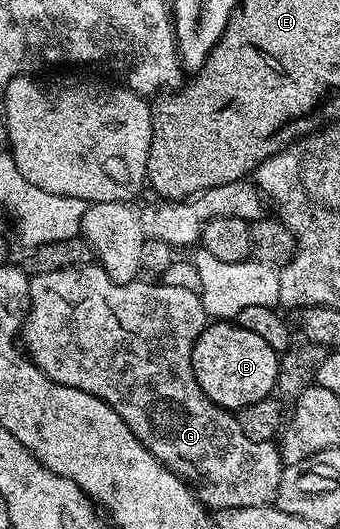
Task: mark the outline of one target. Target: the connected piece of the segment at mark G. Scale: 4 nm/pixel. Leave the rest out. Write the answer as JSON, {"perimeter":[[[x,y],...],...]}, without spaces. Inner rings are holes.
{"perimeter":[[[98,265],[61,268],[53,272],[36,274],[31,280],[31,312],[27,314],[21,332],[26,354],[31,362],[38,365],[53,381],[57,381],[61,385],[69,385],[73,389],[81,389],[108,403],[125,421],[125,425],[129,425],[129,429],[135,434],[137,441],[141,441],[141,445],[145,445],[145,449],[149,449],[149,453],[153,453],[175,475],[180,475],[182,479],[186,479],[192,484],[198,485],[200,483],[203,486],[204,492],[202,491],[202,494],[208,504],[216,503],[216,508],[219,509],[268,506],[274,500],[275,494],[278,493],[279,478],[285,466],[279,457],[278,446],[274,442],[249,441],[249,437],[245,437],[245,433],[241,433],[238,418],[224,407],[217,406],[209,397],[205,397],[205,393],[201,389],[201,385],[197,385],[197,377],[193,373],[193,365],[191,364],[193,345],[209,322],[207,309],[203,305],[200,292],[177,289],[173,285],[165,285],[161,281],[155,282],[156,284],[143,282],[114,283],[109,277],[109,273],[105,273],[105,269]]]}

